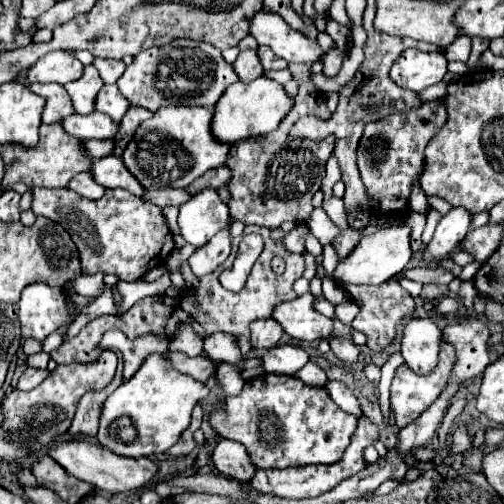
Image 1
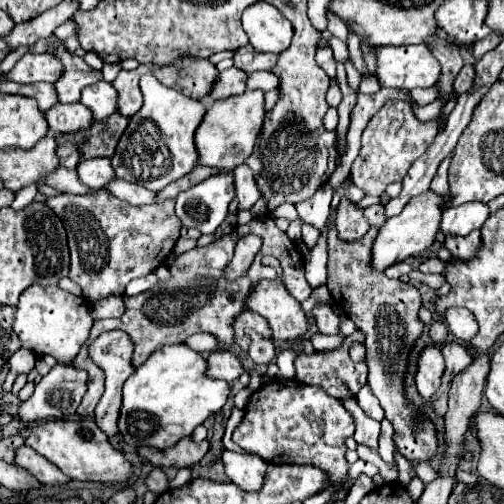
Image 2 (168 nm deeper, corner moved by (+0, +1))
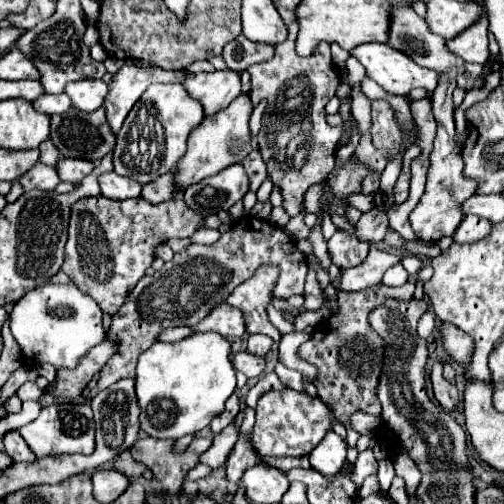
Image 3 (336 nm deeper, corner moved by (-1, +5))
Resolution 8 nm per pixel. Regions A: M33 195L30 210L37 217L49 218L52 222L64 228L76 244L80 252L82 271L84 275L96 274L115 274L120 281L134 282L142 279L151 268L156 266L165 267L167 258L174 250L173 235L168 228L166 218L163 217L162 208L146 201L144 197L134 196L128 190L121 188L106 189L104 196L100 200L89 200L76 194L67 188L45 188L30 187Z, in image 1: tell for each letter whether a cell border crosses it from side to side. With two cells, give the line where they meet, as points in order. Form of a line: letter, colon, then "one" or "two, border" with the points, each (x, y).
A: one

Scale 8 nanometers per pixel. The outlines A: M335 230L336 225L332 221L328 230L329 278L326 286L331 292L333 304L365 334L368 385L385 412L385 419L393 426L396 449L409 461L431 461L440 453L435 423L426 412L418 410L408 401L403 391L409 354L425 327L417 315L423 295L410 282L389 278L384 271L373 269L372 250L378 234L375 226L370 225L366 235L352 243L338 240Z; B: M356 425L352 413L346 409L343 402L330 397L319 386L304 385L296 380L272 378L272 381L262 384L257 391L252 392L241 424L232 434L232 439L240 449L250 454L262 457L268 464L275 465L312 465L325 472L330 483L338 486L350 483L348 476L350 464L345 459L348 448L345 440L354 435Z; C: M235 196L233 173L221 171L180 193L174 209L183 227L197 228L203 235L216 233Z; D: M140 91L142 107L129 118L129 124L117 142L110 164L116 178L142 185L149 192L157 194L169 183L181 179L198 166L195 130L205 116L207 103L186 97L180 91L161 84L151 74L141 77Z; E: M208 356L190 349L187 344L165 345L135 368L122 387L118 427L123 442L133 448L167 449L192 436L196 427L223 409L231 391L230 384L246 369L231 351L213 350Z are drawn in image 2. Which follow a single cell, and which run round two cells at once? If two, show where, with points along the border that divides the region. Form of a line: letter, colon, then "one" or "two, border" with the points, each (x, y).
A: one
B: one
C: one
D: one
E: two, border (206, 357), (207, 374), (211, 377), (226, 380), (229, 384)

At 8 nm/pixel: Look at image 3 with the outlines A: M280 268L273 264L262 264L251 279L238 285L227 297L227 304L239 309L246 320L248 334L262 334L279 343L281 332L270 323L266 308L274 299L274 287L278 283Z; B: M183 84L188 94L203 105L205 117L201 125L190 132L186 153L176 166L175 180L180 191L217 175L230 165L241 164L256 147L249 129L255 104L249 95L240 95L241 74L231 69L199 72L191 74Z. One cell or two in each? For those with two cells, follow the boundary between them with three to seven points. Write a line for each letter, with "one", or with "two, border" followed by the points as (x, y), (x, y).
A: one
B: two, border (239, 94), (224, 108), (213, 115), (205, 116)

